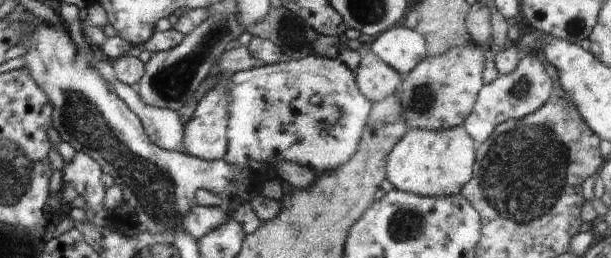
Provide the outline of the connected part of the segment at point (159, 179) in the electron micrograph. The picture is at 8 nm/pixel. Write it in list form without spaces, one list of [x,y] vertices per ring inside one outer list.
[[[44,23],[37,30],[27,30],[25,40],[19,42],[19,46],[25,47],[27,52],[23,55],[26,64],[23,70],[27,70],[33,78],[33,82],[47,94],[51,106],[53,106],[52,126],[57,131],[63,142],[68,142],[76,150],[91,156],[103,169],[104,173],[114,178],[114,184],[121,187],[123,199],[127,201],[138,218],[138,223],[147,228],[151,234],[171,232],[181,234],[183,218],[188,210],[197,206],[195,192],[203,188],[212,194],[218,195],[225,200],[231,197],[246,198],[247,186],[250,183],[248,174],[239,174],[235,166],[231,166],[225,159],[201,160],[193,155],[181,154],[180,152],[165,150],[155,146],[141,124],[141,120],[127,105],[111,92],[107,82],[97,66],[93,64],[91,56],[85,52],[79,52],[75,42],[71,40],[68,31],[55,29],[50,23]]]

